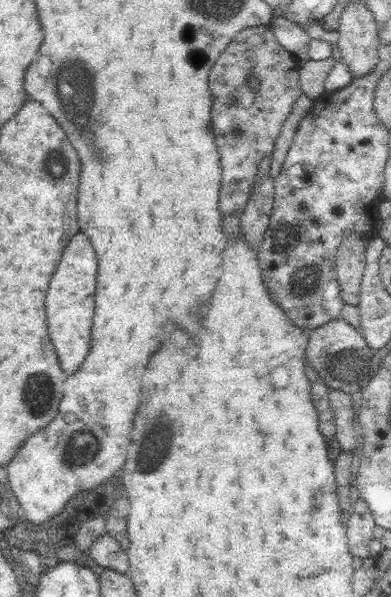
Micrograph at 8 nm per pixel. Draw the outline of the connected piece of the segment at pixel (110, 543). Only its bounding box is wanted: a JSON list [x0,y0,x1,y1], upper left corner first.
[88,533,130,573]

